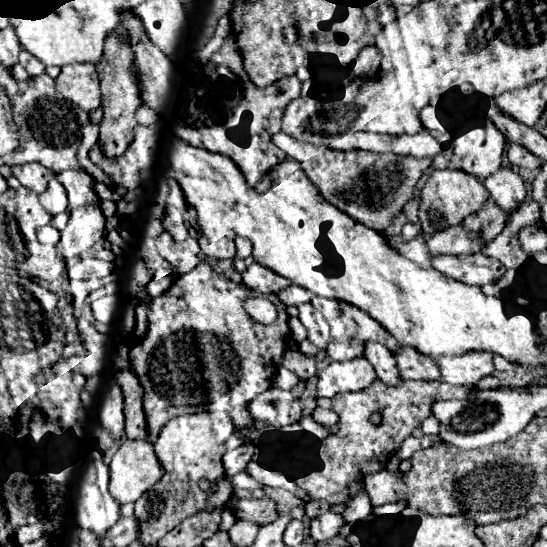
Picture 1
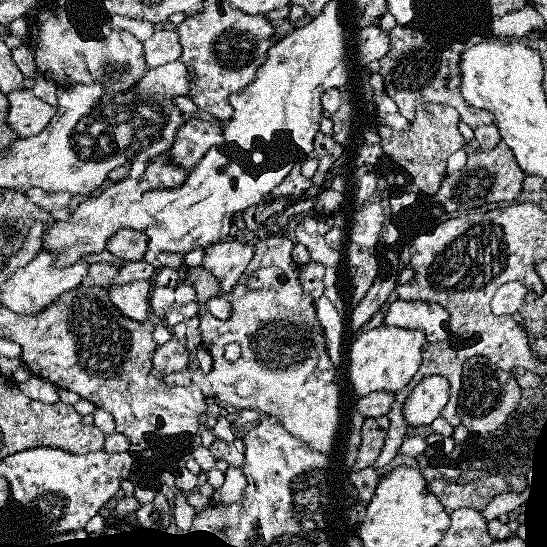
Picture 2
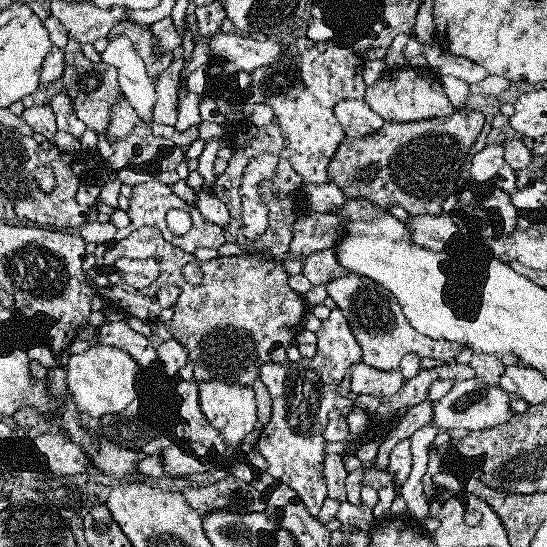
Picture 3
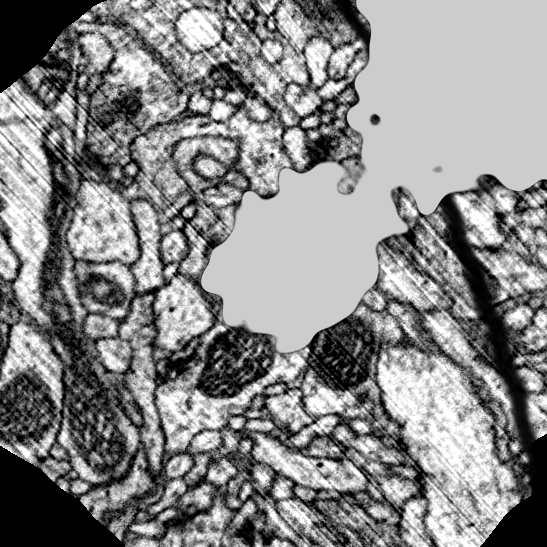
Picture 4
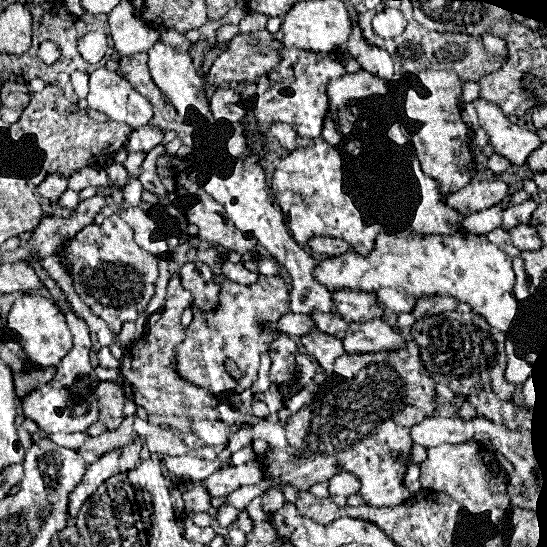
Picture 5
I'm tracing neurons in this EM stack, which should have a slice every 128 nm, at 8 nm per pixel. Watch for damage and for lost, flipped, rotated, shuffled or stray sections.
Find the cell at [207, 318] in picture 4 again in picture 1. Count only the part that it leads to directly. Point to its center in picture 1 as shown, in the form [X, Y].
[190, 445]

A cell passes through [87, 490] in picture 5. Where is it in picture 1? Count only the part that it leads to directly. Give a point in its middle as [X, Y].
[203, 356]

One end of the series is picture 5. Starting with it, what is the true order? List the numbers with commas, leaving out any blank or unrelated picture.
5, 2, 1, 3, 4

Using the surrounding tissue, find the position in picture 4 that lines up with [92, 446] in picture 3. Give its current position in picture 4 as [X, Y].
[44, 264]

